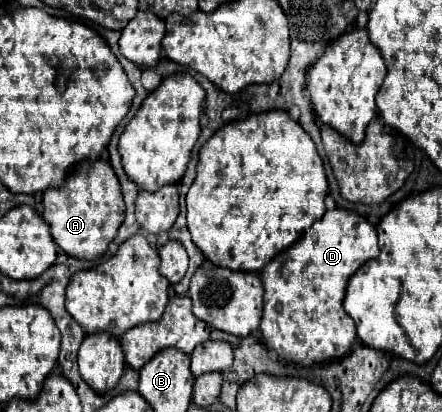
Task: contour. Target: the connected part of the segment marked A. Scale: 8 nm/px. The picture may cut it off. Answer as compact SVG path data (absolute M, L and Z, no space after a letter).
M105 160L81 162L73 168L61 188L43 194L43 220L51 228L55 244L73 258L95 260L103 256L125 220L125 202L117 174Z

